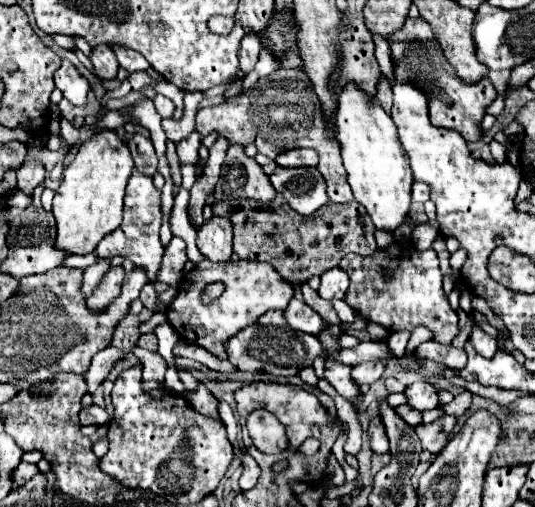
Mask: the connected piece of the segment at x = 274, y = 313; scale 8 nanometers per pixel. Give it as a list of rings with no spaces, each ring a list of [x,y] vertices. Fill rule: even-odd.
[[[270,310],[258,318],[258,324],[260,326],[286,326],[286,320],[280,310]]]

